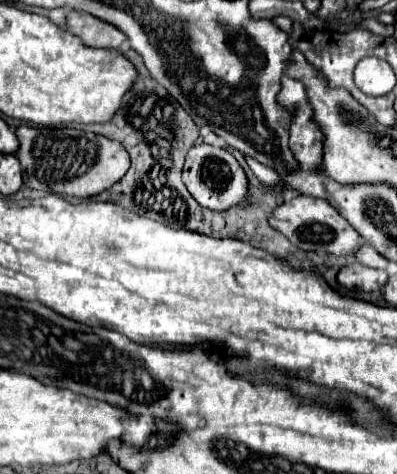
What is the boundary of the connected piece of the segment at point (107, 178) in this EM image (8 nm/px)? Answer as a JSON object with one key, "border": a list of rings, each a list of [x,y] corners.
{"border":[[[20,125],[16,129],[20,139],[20,149],[16,157],[20,159],[24,171],[24,183],[38,191],[60,193],[68,197],[94,197],[122,179],[130,167],[128,151],[120,141],[100,137],[90,131],[80,129],[48,129],[48,127],[28,127]]]}

